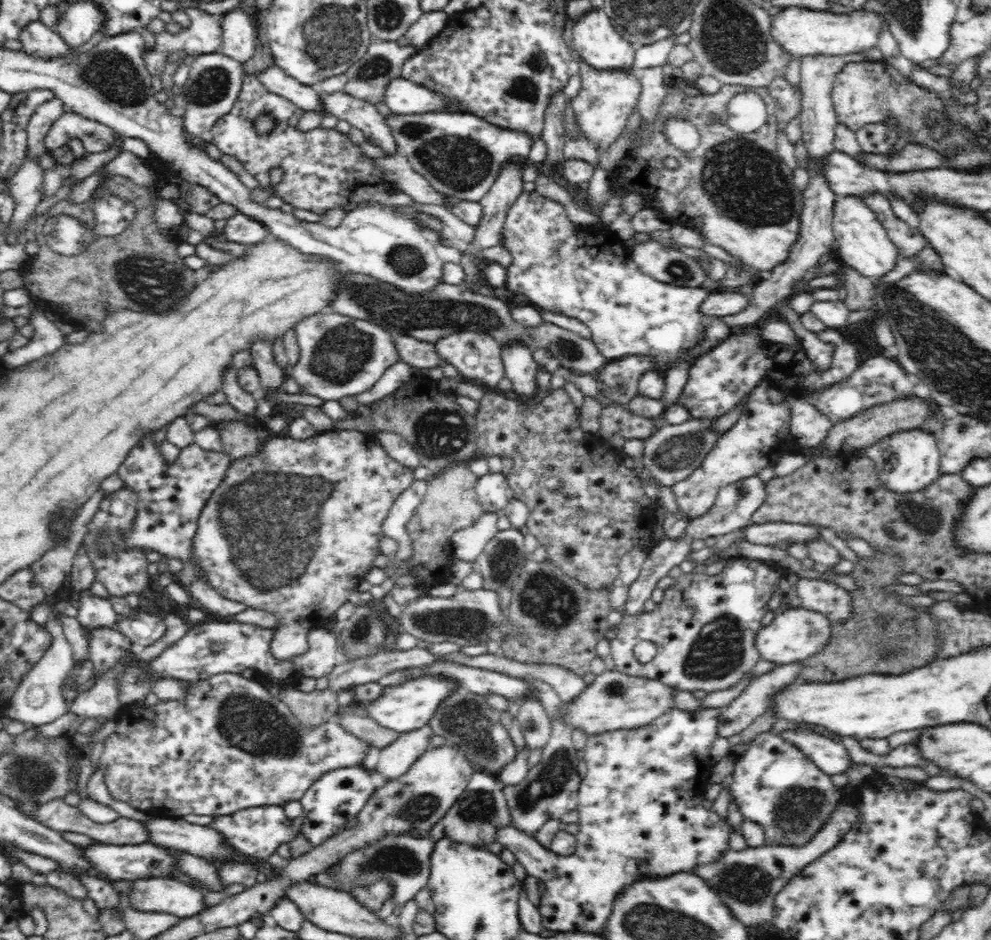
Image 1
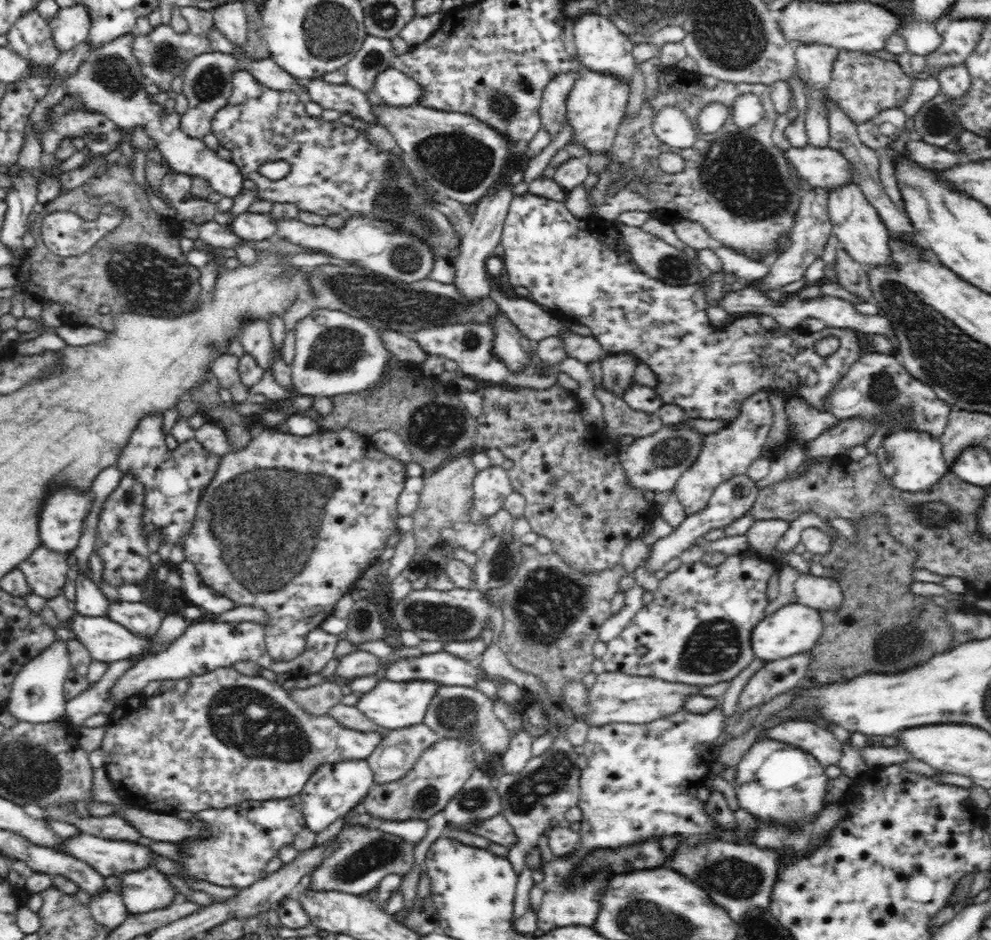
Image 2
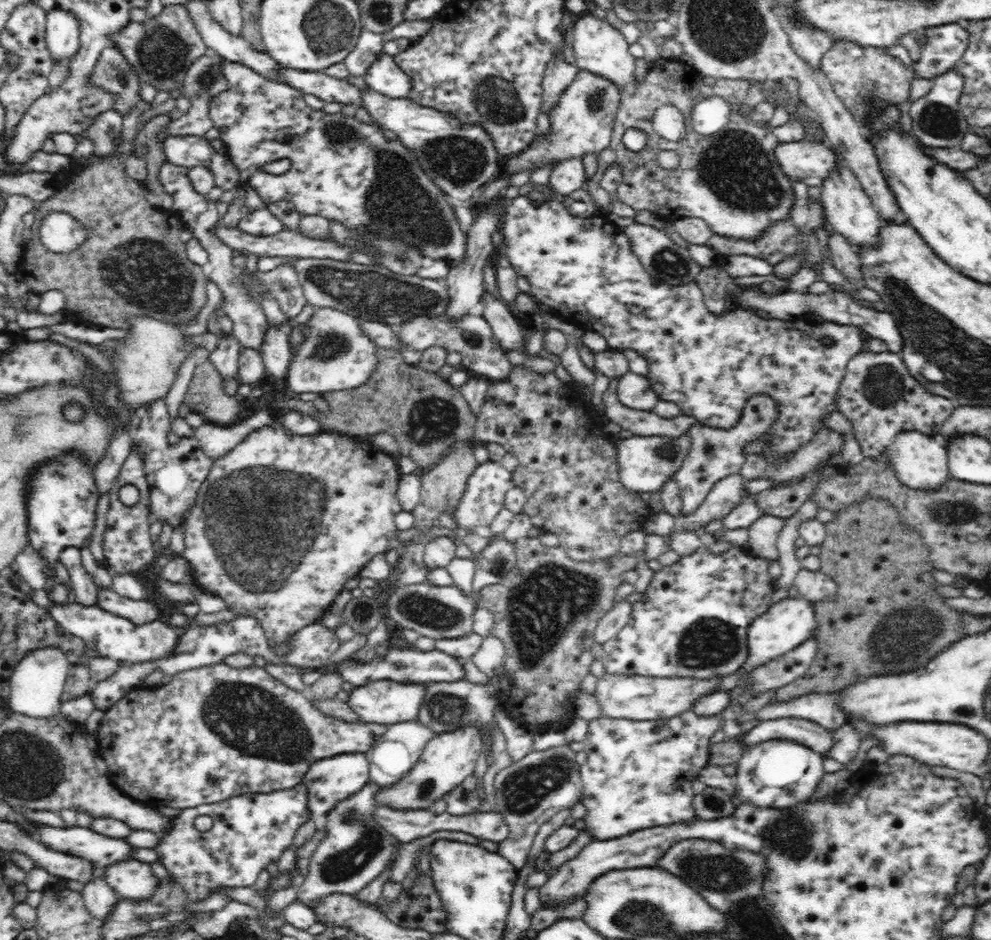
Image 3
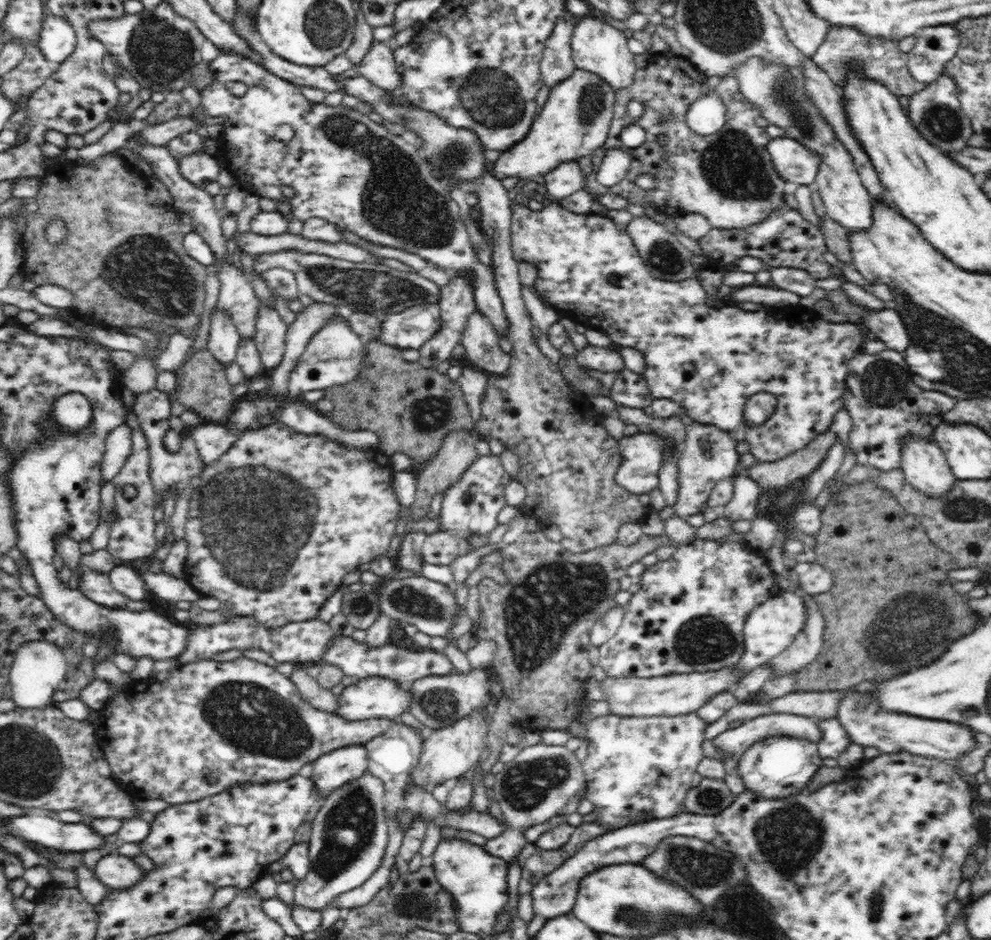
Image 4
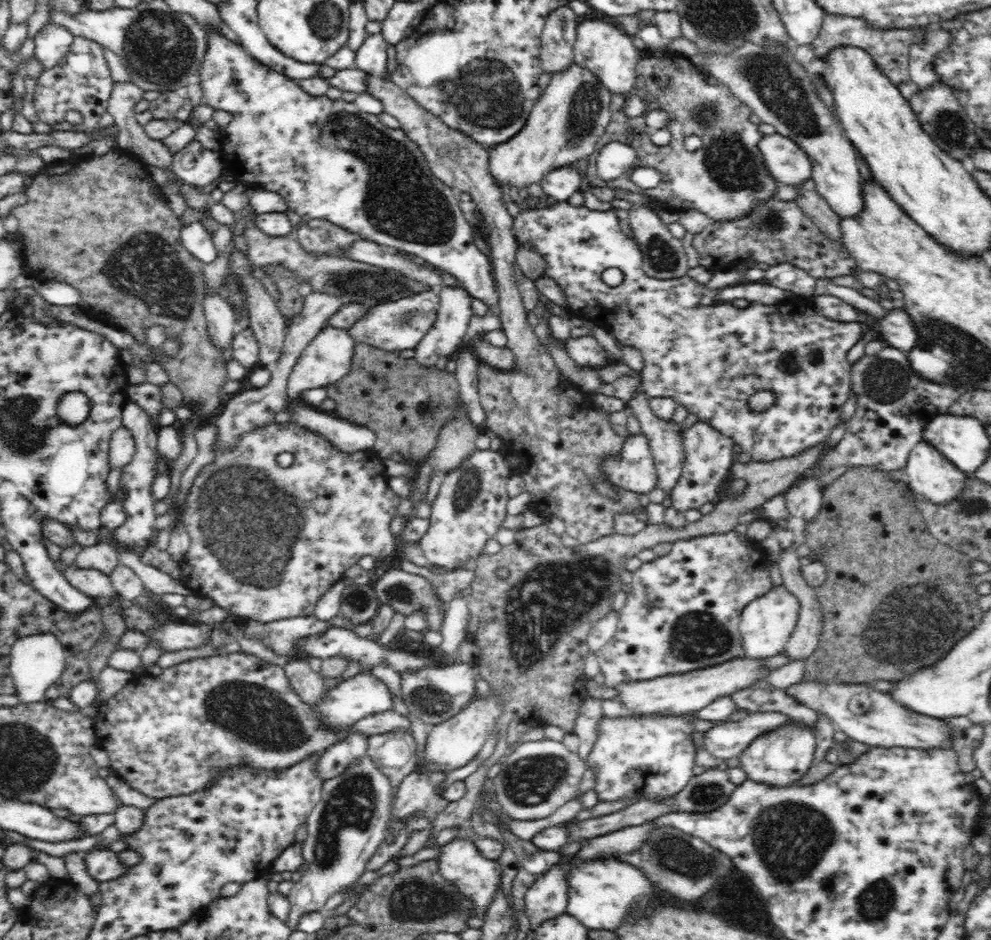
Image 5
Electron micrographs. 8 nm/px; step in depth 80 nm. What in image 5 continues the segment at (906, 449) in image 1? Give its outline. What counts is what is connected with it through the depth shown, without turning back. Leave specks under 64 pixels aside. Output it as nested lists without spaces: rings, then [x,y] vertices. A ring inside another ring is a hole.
[[[919,442],[908,455],[908,462],[904,468],[905,480],[910,490],[920,498],[933,504],[948,504],[964,494],[964,488],[972,477],[960,472],[944,455],[930,443]]]

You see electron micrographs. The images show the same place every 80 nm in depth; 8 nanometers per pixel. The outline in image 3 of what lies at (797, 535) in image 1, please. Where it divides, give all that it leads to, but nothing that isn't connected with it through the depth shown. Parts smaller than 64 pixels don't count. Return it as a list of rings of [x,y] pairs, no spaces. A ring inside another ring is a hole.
[[[761,516],[748,528],[748,543],[750,554],[756,557],[771,560],[779,560],[777,550],[778,536],[784,528],[786,519]]]

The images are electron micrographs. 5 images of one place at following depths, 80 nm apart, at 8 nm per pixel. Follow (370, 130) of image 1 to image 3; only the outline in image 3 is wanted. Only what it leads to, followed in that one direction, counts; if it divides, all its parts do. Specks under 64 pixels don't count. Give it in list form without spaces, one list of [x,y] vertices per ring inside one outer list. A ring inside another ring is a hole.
[[[278,65],[278,69],[280,69],[282,80],[288,85],[301,90],[303,94],[318,96],[326,103],[340,102],[344,106],[354,104],[356,108],[364,106],[360,89],[348,83],[347,80],[328,76],[320,70],[306,72],[305,70],[283,68],[281,65]]]

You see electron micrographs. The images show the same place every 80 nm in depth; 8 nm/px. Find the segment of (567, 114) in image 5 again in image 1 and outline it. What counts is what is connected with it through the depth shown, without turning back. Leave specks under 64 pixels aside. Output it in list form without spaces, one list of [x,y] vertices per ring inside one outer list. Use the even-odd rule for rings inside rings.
[[[584,61],[580,62],[579,65],[581,89],[571,102],[571,106],[584,137],[596,145],[598,150],[603,151],[622,134],[632,110],[639,104],[640,79],[630,69],[598,70]]]

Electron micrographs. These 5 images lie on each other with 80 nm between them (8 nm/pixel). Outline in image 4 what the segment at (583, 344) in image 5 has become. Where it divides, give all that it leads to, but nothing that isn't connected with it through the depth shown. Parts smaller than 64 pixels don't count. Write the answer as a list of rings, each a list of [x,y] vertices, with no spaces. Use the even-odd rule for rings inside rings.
[[[588,344],[580,352],[576,350],[575,361],[582,367],[601,370],[602,372],[620,372],[625,369],[624,359],[618,349]]]

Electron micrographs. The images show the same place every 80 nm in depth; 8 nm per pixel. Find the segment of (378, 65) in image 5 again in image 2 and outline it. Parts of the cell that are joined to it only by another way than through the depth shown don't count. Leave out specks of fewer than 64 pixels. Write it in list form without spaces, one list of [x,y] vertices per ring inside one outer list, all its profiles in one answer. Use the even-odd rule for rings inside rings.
[[[390,66],[376,75],[374,90],[390,106],[414,106],[422,98],[422,87],[396,67]]]

